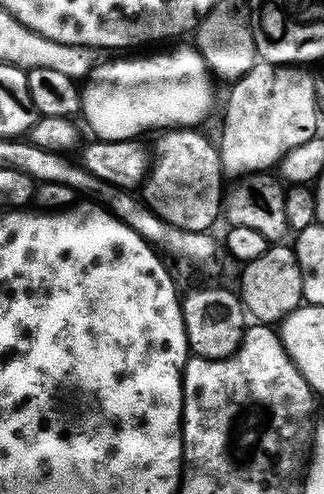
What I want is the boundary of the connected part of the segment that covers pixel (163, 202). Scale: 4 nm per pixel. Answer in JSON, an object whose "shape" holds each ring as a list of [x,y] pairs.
{"shape":[[[179,127],[163,132],[159,136],[162,138],[152,145],[152,153],[156,160],[153,162],[150,176],[146,179],[144,200],[150,210],[170,224],[175,224],[186,231],[209,233],[214,229],[213,225],[217,223],[218,217],[220,221],[224,213],[224,170],[219,146],[215,142],[213,145],[204,134],[198,132],[202,131],[194,127]]]}

